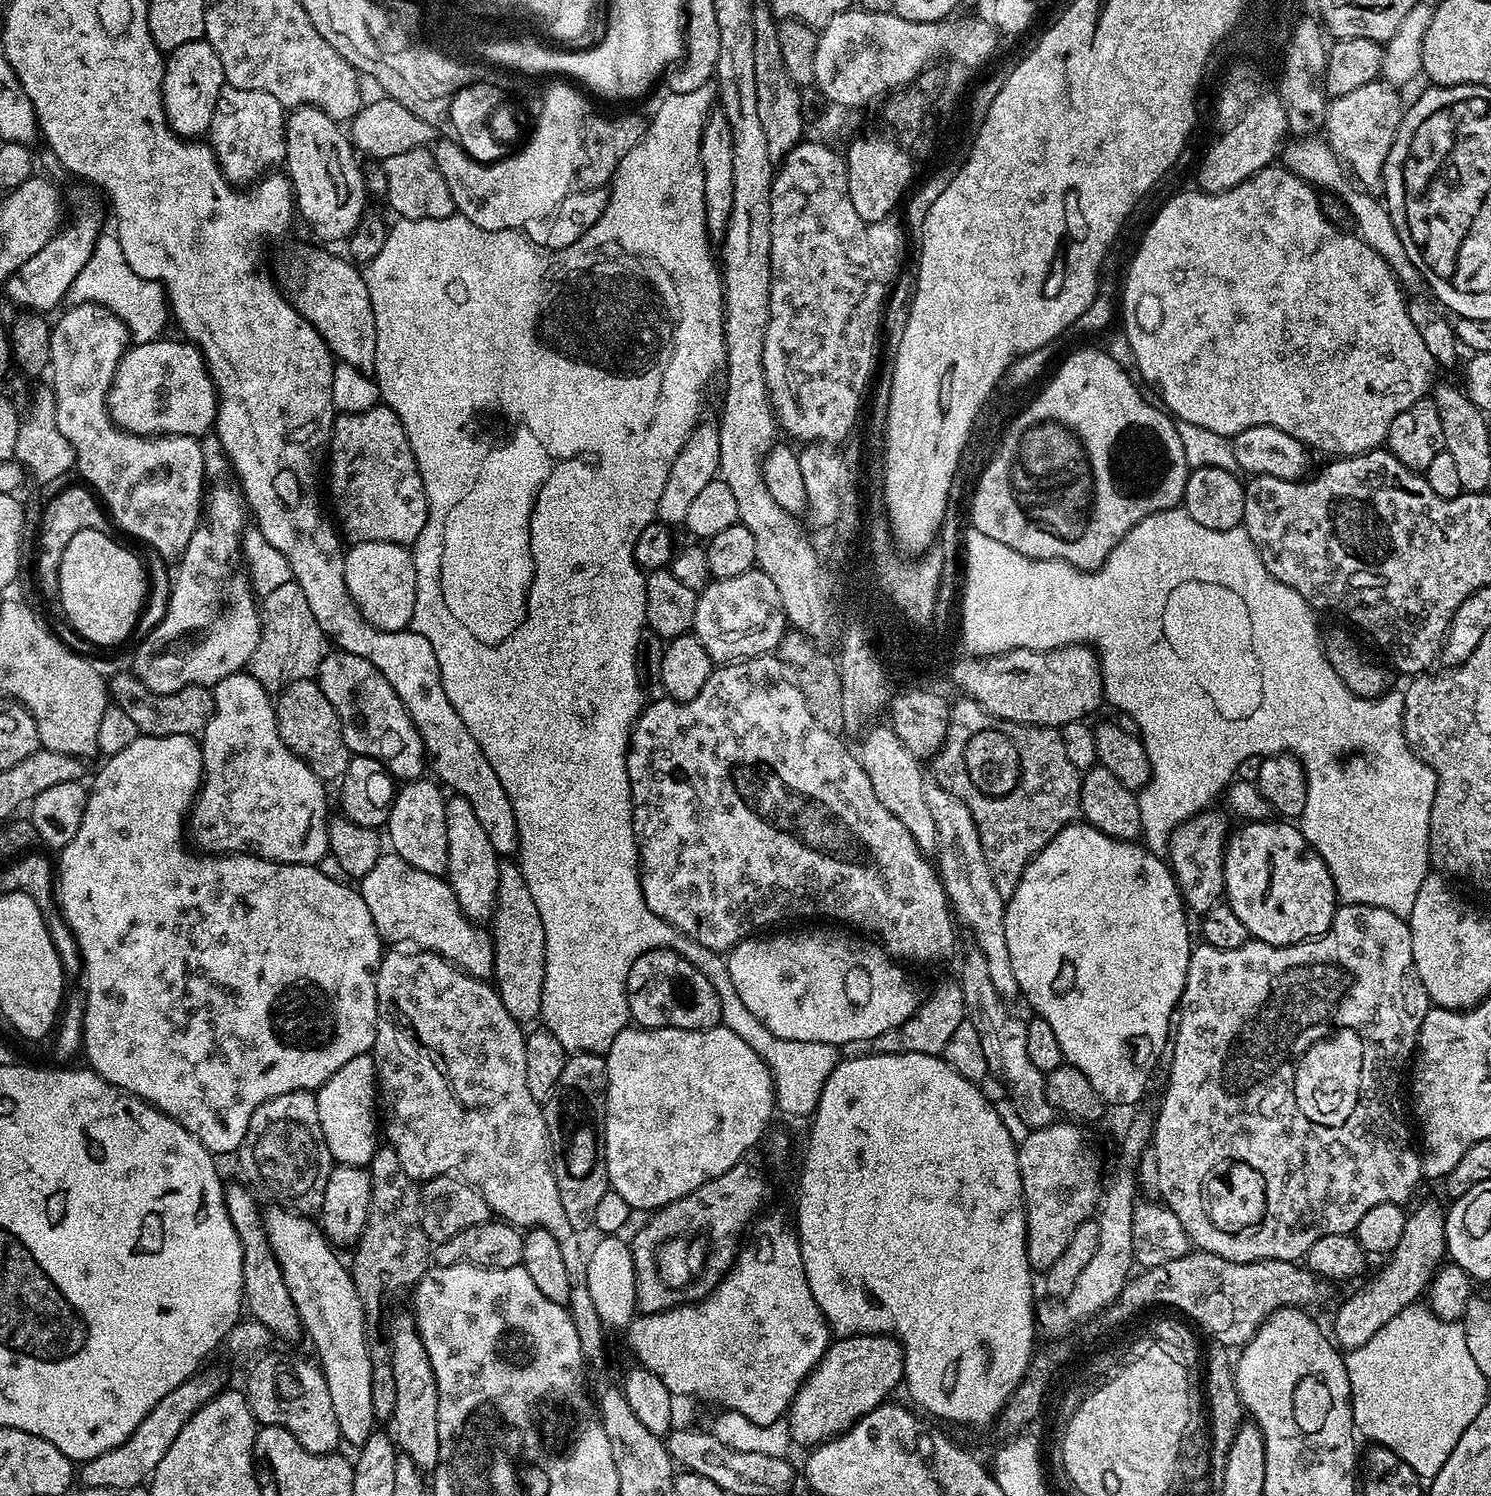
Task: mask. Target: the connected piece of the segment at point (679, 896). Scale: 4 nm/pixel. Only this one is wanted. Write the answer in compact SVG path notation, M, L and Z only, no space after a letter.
M775 655L755 656L749 660L737 660L734 664L713 667L710 678L706 678L706 686L702 686L702 694L698 694L698 698L690 698L689 700L659 699L653 704L652 701L645 703L644 707L640 709L640 716L632 728L632 736L628 739L628 757L626 758L626 768L632 791L632 829L636 835L636 849L640 855L640 885L646 898L646 904L650 906L652 912L658 914L667 924L673 924L677 930L684 932L690 939L697 940L703 948L709 948L721 954L735 948L736 943L740 940L747 940L757 930L764 930L760 928L766 927L767 924L778 923L783 916L829 916L832 920L853 924L854 927L861 928L864 932L873 932L877 936L873 937L879 941L884 951L900 962L905 962L904 960L936 960L951 950L952 943L956 940L956 932L952 929L954 913L949 905L948 895L944 892L944 883L940 880L933 861L920 851L914 838L910 838L910 830L906 830L906 826L902 826L902 822L898 822L898 818L894 818L894 814L890 814L890 810L886 810L886 806L882 806L882 802L878 802L878 794L874 794L874 786L870 786L870 778L866 778L866 770L860 764L857 753L853 749L851 752L843 744L844 740L839 735L831 733L814 720L809 707L806 706L806 698L803 697L802 690L799 689L795 679L789 675L784 664Z

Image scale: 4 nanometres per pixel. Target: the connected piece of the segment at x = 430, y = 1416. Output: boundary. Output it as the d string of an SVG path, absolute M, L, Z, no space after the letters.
M411 1311L400 1312L386 1324L386 1339L392 1349L394 1362L395 1401L394 1414L390 1418L390 1435L396 1442L397 1449L409 1456L421 1472L432 1474L438 1462L438 1382L434 1378L434 1366L422 1346L418 1334L416 1317Z

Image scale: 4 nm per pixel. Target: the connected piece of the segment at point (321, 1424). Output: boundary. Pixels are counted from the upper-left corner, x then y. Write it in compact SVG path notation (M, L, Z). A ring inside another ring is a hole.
M271 1352L261 1355L248 1372L246 1395L257 1425L278 1426L294 1434L310 1454L326 1456L335 1453L339 1449L336 1447L342 1444L338 1417L330 1403L330 1390L326 1390L326 1378L319 1363L312 1358L291 1356L288 1352Z

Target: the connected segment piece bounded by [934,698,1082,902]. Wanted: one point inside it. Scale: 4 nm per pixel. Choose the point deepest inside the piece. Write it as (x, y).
(1017, 781)

